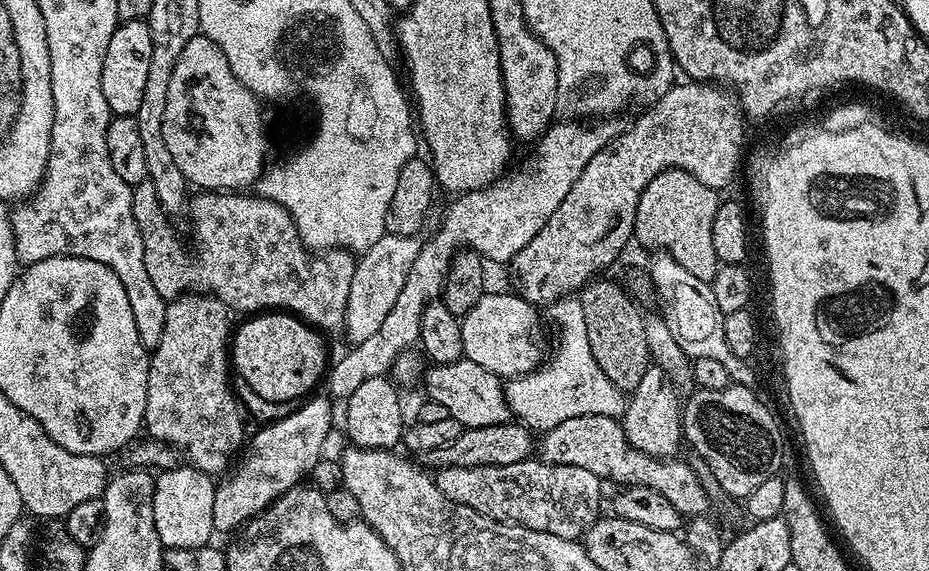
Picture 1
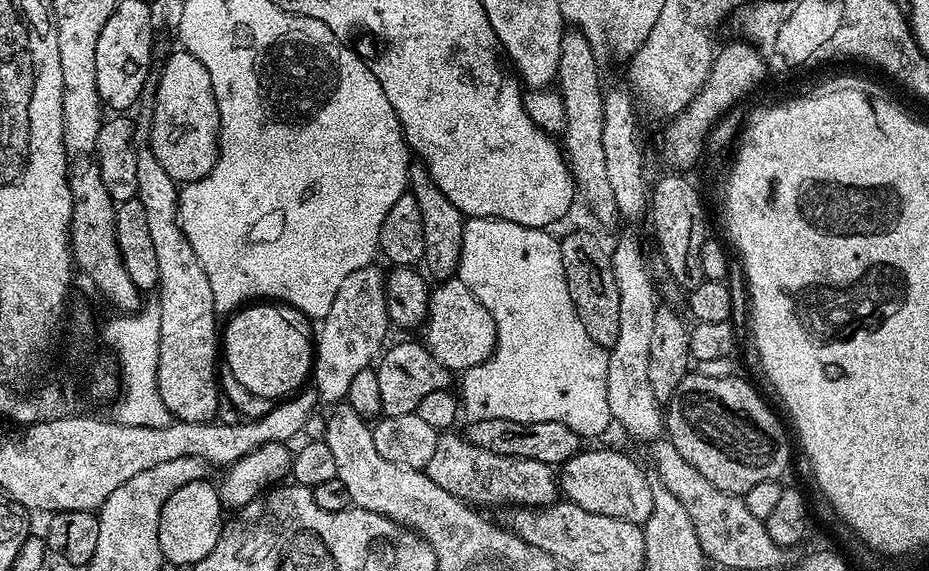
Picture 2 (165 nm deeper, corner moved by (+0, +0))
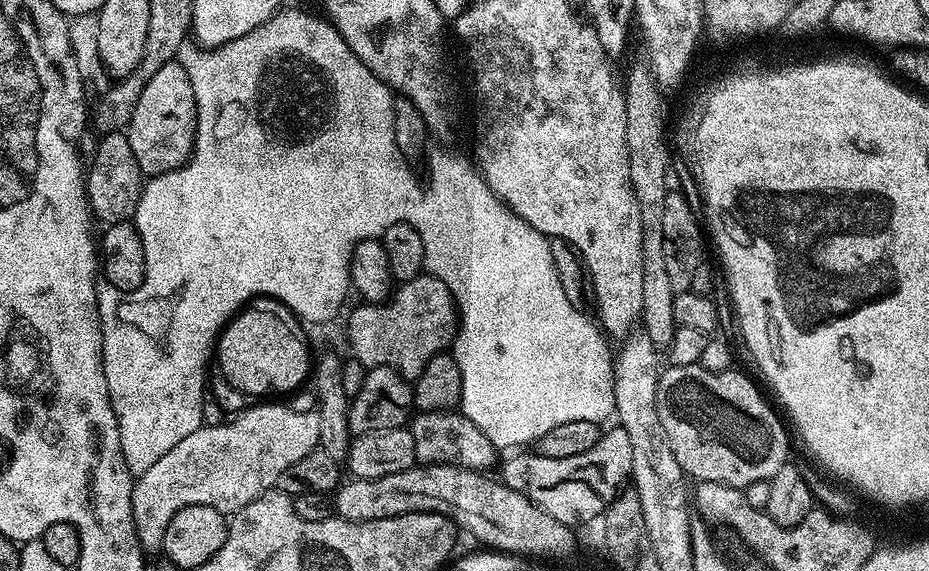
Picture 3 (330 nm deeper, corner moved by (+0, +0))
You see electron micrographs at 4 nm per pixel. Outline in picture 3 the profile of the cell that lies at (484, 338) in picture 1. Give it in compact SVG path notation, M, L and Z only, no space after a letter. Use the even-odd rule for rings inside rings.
M421 274L413 280L403 281L393 291L391 297L382 304L367 302L359 305L348 316L348 344L352 347L351 355L369 368L393 368L405 378L415 378L422 374L430 358L441 355L451 345L456 335L458 317L456 304L448 288L437 276Z

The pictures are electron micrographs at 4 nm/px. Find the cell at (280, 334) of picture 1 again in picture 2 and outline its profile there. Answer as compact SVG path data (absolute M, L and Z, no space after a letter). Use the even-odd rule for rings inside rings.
M256 302L244 306L231 317L228 325L222 328L222 360L232 371L234 378L250 390L250 394L258 394L258 398L266 398L279 402L303 389L304 379L309 379L314 368L314 340L303 328L299 311L280 302Z

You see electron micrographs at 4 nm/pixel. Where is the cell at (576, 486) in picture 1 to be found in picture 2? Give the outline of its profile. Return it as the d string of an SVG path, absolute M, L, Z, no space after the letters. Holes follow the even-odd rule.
M449 430L440 435L438 446L426 469L428 477L442 490L472 506L480 504L512 504L522 508L546 508L558 500L558 476L553 465L534 462L534 458L518 458L506 454L490 454L482 446L474 446L463 435Z

